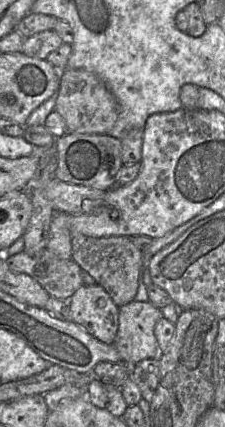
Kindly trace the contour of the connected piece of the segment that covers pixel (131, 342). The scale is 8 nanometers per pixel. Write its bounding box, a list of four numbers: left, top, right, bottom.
[113,301,163,366]

